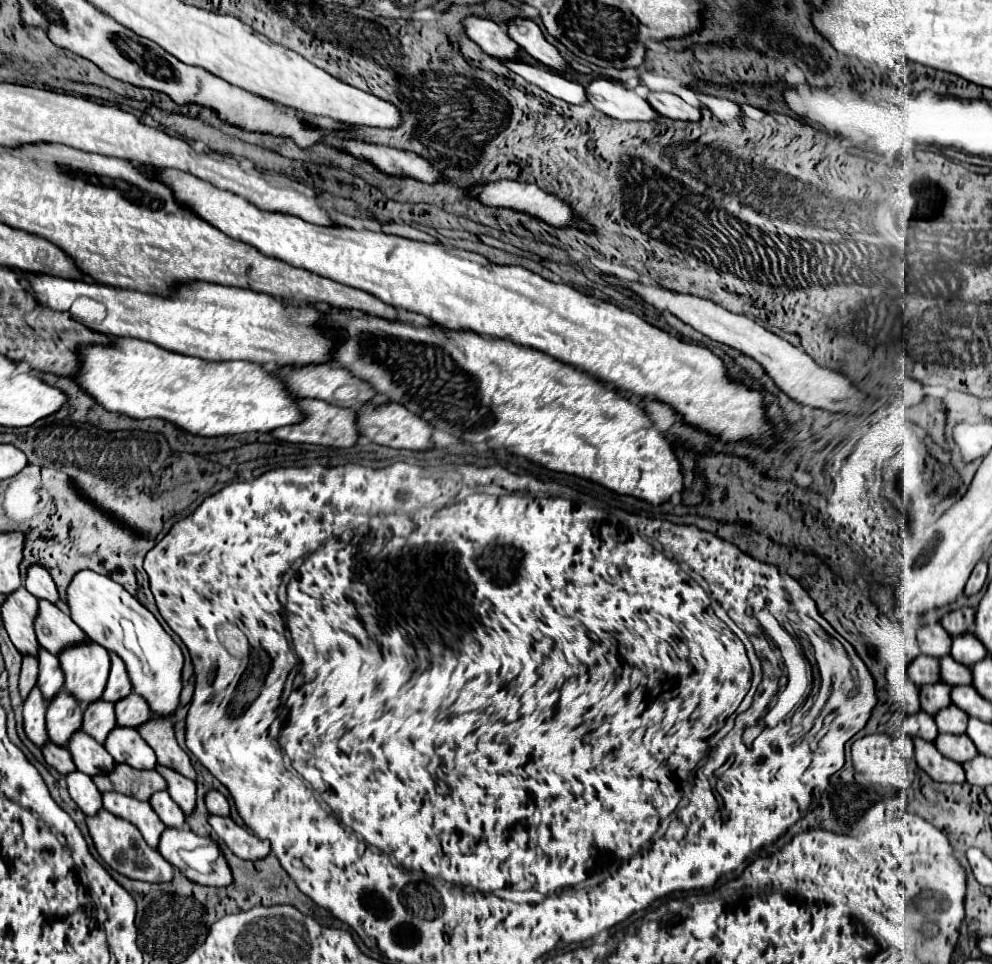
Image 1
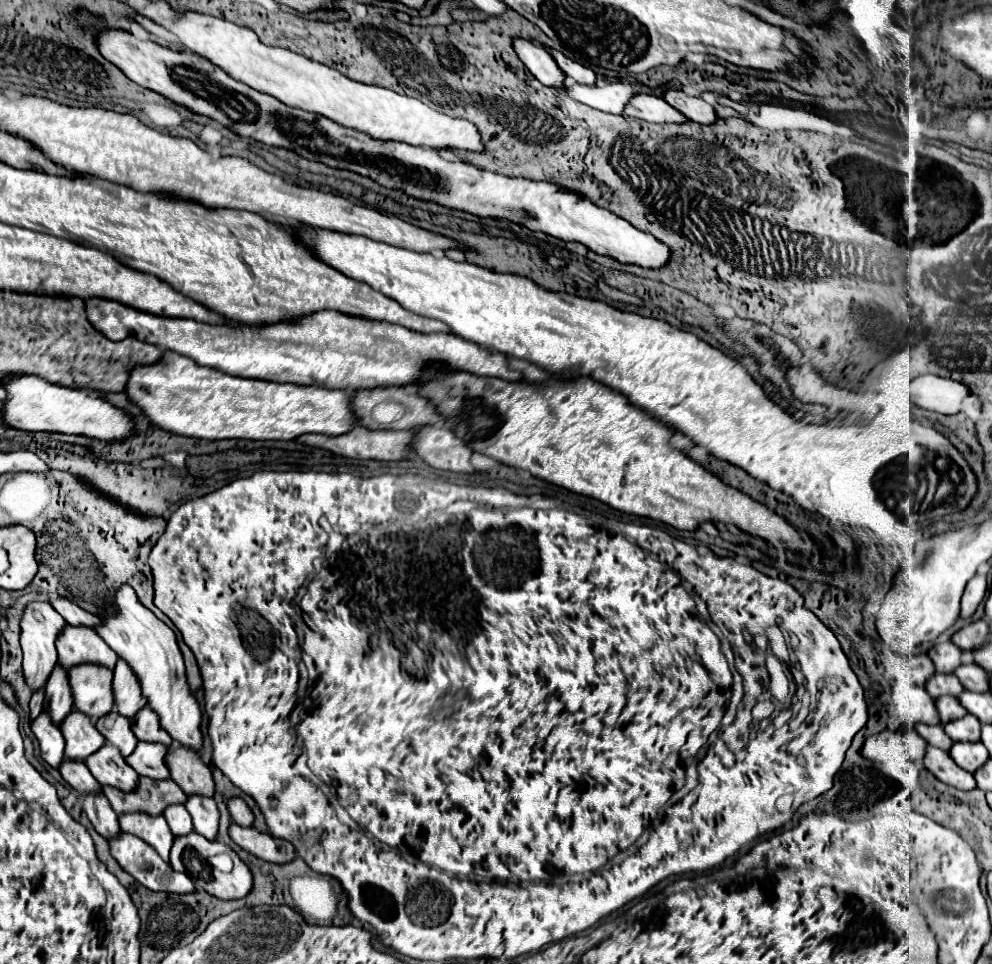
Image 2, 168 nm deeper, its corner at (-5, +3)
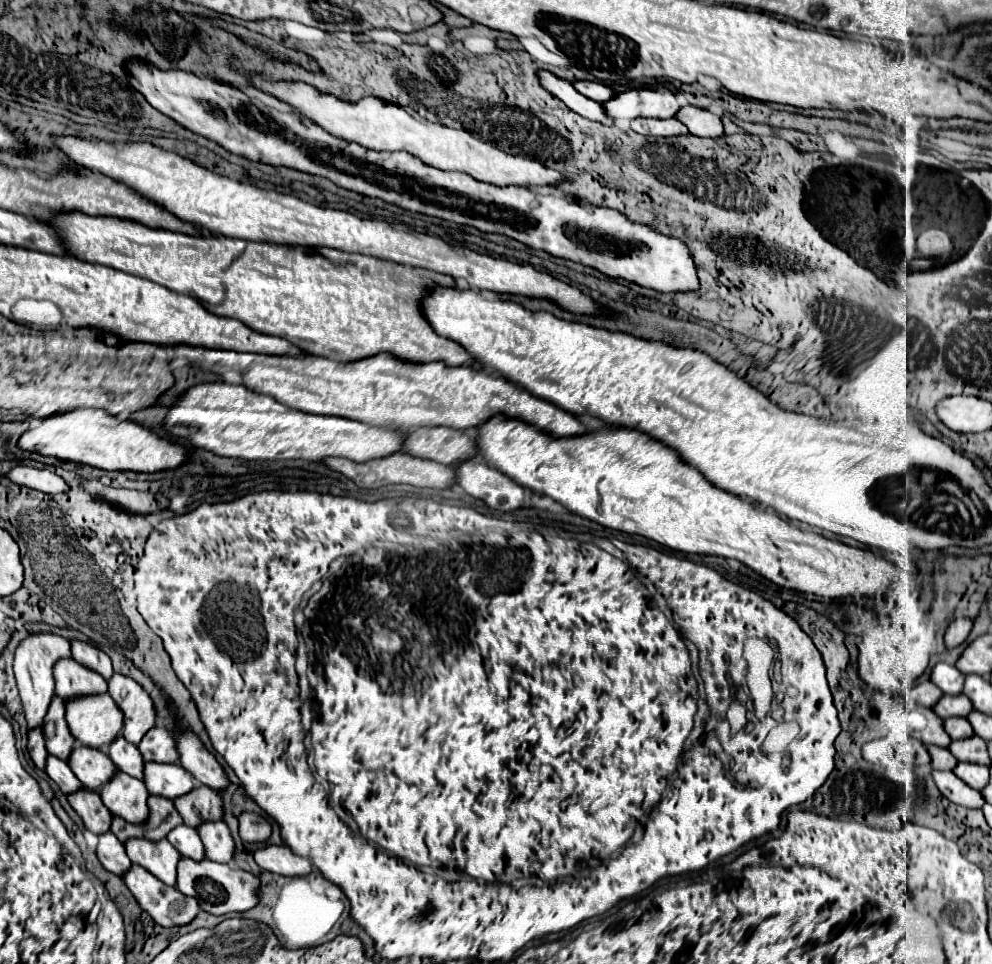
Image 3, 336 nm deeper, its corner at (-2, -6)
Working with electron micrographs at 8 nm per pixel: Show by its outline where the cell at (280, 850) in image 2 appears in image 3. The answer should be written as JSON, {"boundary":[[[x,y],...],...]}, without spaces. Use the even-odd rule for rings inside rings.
{"boundary":[[[263,846],[255,850],[253,858],[263,870],[279,876],[305,876],[311,872],[311,862],[293,854],[287,846]]]}

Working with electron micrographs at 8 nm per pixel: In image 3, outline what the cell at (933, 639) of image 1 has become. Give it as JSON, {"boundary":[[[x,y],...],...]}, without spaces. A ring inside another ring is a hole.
{"boundary":[[[937,662],[931,672],[931,682],[939,686],[945,694],[961,694],[963,690],[963,680],[965,676],[951,664]]]}

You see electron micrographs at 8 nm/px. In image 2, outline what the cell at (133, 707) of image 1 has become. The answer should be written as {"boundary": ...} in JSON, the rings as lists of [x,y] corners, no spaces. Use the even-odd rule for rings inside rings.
{"boundary":[[[146,705],[136,713],[132,719],[132,731],[138,737],[138,741],[148,741],[148,743],[162,743],[162,745],[172,745],[172,737],[160,727],[160,721],[156,713]]]}

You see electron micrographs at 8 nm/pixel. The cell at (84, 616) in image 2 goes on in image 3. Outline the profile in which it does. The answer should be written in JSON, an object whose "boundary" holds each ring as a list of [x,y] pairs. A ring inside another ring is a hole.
{"boundary":[[[71,640],[71,656],[77,658],[77,662],[81,662],[83,666],[89,666],[99,674],[105,674],[107,680],[113,676],[111,658],[99,646],[87,640]]]}

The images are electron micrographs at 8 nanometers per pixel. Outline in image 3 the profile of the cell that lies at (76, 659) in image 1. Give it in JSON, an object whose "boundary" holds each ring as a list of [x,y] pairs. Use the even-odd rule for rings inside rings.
{"boundary":[[[107,692],[75,696],[67,700],[67,724],[75,740],[91,748],[101,748],[117,738],[123,714]]]}

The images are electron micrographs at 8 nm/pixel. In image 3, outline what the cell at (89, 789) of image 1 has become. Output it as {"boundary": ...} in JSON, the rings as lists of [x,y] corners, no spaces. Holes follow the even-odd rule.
{"boundary":[[[105,832],[105,834],[99,834],[99,844],[97,844],[97,858],[101,860],[101,864],[121,876],[125,870],[129,870],[131,866],[131,860],[127,858],[125,854],[125,848],[123,844],[115,838],[113,832]]]}

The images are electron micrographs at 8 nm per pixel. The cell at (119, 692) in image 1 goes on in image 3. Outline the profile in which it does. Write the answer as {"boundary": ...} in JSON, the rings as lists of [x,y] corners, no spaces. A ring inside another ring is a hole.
{"boundary":[[[113,674],[113,678],[109,680],[109,694],[125,716],[125,740],[131,744],[139,744],[145,732],[155,724],[151,696],[133,678],[123,674]]]}

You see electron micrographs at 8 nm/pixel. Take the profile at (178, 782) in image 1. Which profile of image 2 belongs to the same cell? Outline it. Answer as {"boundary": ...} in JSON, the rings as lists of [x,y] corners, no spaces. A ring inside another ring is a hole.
{"boundary":[[[192,795],[186,801],[186,809],[192,815],[194,831],[206,837],[208,841],[216,841],[218,837],[218,823],[220,823],[220,811],[216,807],[214,799]]]}

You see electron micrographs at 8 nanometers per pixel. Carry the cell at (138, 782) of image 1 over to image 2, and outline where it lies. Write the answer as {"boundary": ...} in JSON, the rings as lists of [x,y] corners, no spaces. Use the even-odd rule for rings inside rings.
{"boundary":[[[140,777],[138,789],[132,793],[122,793],[114,787],[104,785],[102,793],[110,801],[116,815],[124,813],[148,813],[148,815],[162,815],[168,805],[184,805],[188,799],[182,789],[172,781],[154,781],[148,777]]]}

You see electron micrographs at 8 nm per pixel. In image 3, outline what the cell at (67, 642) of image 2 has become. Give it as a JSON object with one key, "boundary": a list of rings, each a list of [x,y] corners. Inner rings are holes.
{"boundary":[[[75,658],[57,660],[55,670],[55,694],[63,700],[71,696],[85,696],[85,694],[101,694],[107,692],[107,680],[87,668],[81,666]]]}

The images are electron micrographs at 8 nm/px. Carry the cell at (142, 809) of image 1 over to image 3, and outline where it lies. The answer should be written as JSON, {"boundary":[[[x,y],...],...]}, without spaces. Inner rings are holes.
{"boundary":[[[129,838],[125,842],[125,850],[131,862],[143,866],[161,882],[175,886],[175,876],[177,876],[175,868],[177,868],[181,854],[173,850],[173,844],[169,844],[167,838],[159,842],[153,842],[147,838]]]}

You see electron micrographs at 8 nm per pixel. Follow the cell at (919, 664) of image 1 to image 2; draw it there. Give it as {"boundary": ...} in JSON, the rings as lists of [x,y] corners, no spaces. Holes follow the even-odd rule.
{"boundary":[[[934,673],[934,677],[926,683],[926,691],[930,693],[930,697],[942,697],[942,695],[954,695],[958,697],[964,687],[960,685],[956,675],[942,675],[942,673]]]}

